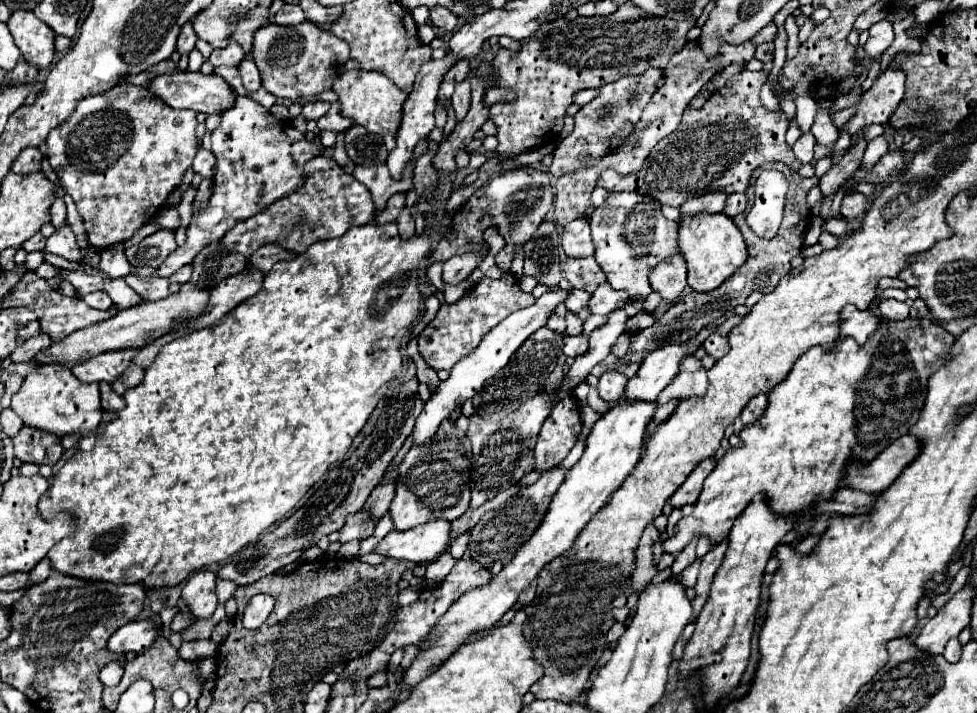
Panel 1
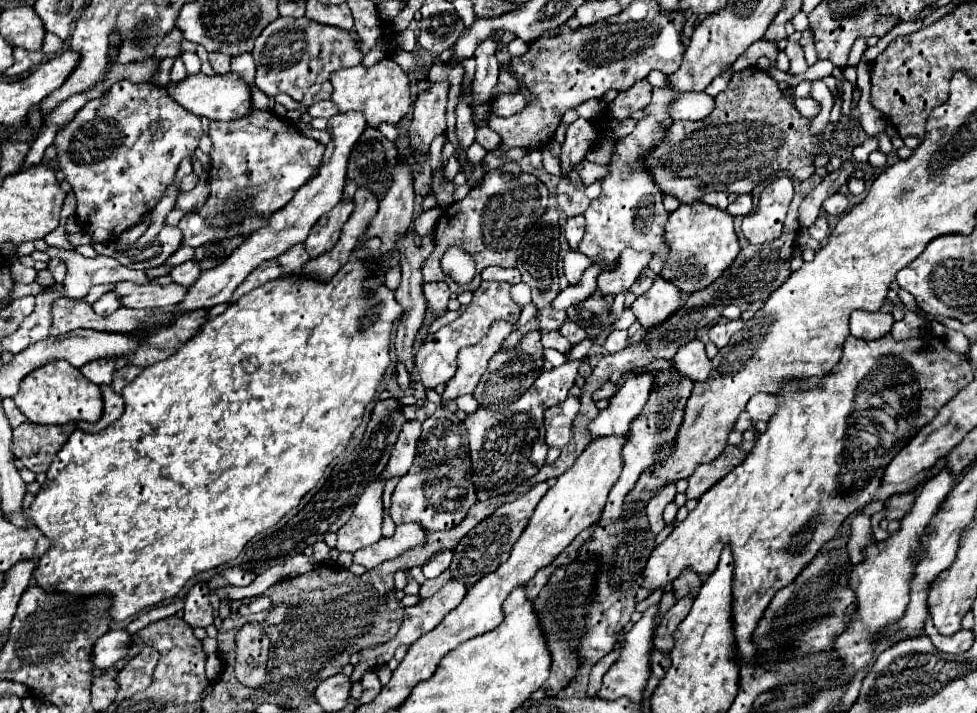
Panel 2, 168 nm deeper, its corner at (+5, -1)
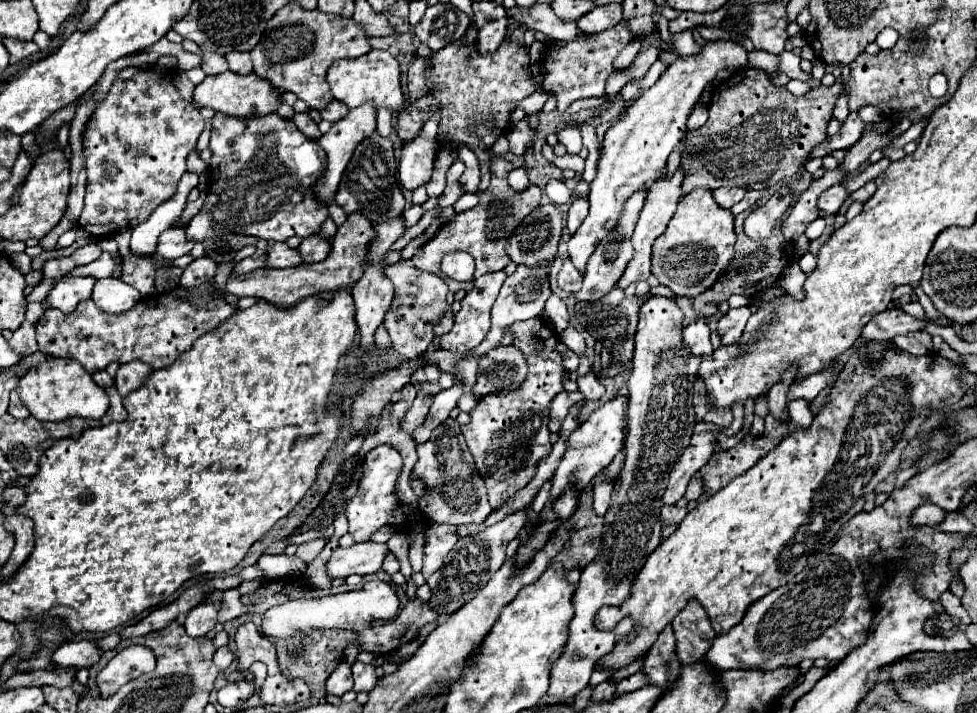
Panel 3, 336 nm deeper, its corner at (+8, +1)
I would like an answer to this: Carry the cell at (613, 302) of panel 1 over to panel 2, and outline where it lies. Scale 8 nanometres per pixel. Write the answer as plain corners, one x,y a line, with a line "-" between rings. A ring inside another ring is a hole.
624,250
624,254
620,254
620,262
616,262
612,270
604,270
598,276
598,290
606,296
628,292
628,288
638,280
642,270
648,268
650,260
652,250

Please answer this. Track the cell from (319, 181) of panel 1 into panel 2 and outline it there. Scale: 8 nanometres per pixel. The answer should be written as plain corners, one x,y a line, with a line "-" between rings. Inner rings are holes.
340,202
336,208
332,208
328,214
324,214
310,230
310,236
306,240
306,250
312,250
312,254
324,254
334,248
334,244
340,238
340,230
350,216
354,204
352,202

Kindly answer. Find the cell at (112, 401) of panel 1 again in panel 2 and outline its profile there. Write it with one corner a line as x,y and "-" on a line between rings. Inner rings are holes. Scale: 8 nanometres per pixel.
100,386
102,396
104,396
104,414
96,424
85,425
84,421
79,421
77,426
85,432
96,433
106,426
110,426
114,420
120,418
120,414
124,412
124,400
120,394
116,394
112,390
112,386

